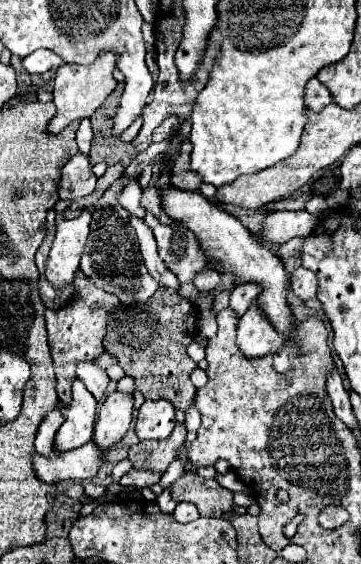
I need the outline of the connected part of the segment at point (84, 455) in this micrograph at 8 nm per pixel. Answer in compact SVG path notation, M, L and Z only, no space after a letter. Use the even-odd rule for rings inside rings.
M87 442L81 448L63 452L59 456L43 458L35 454L35 474L43 482L61 480L91 480L103 466L103 450L95 442Z

